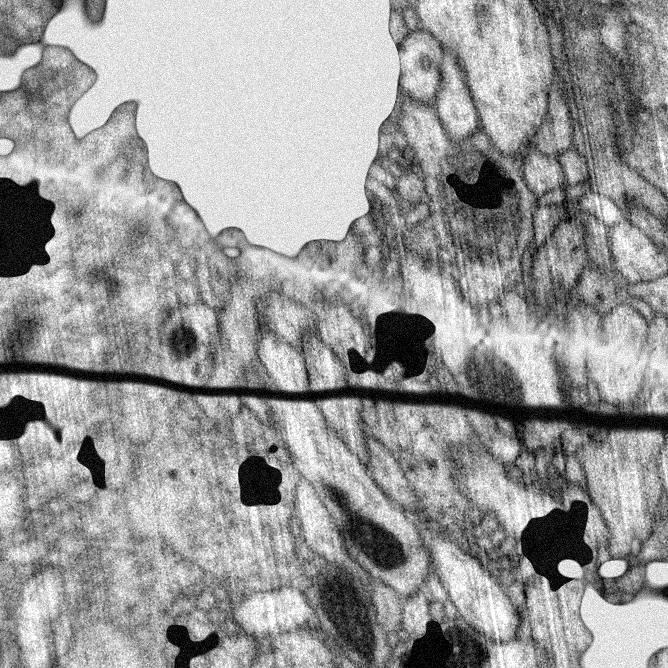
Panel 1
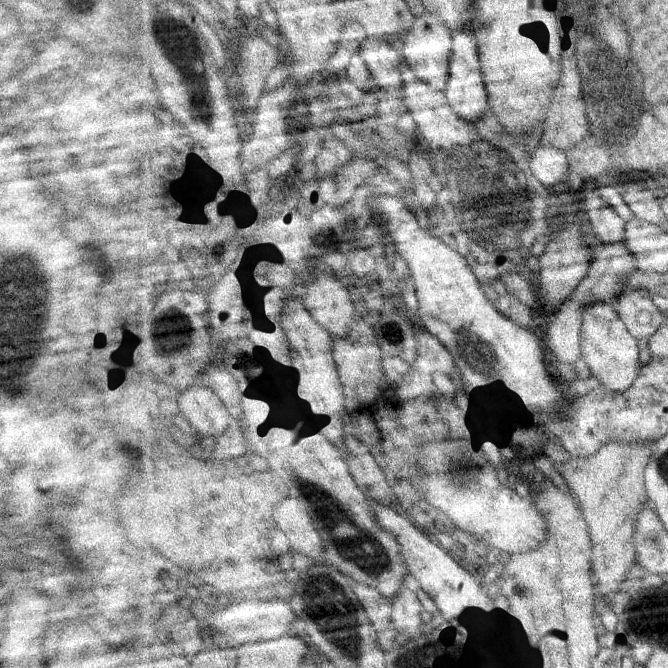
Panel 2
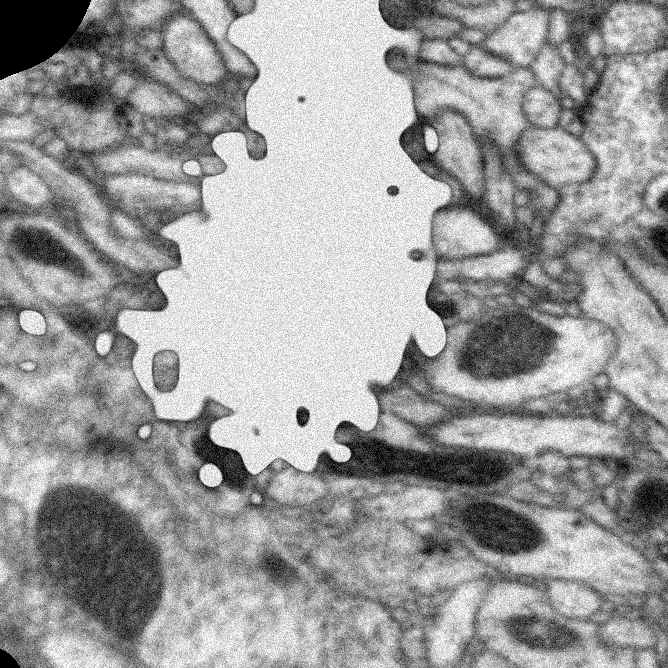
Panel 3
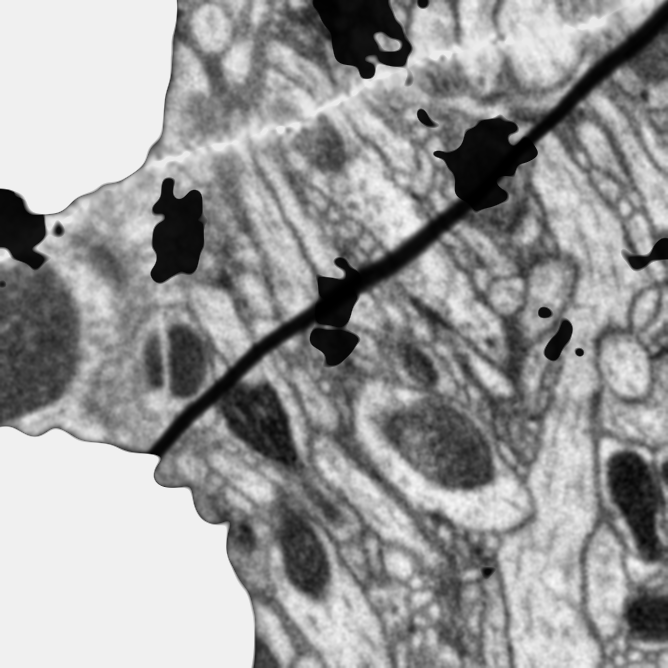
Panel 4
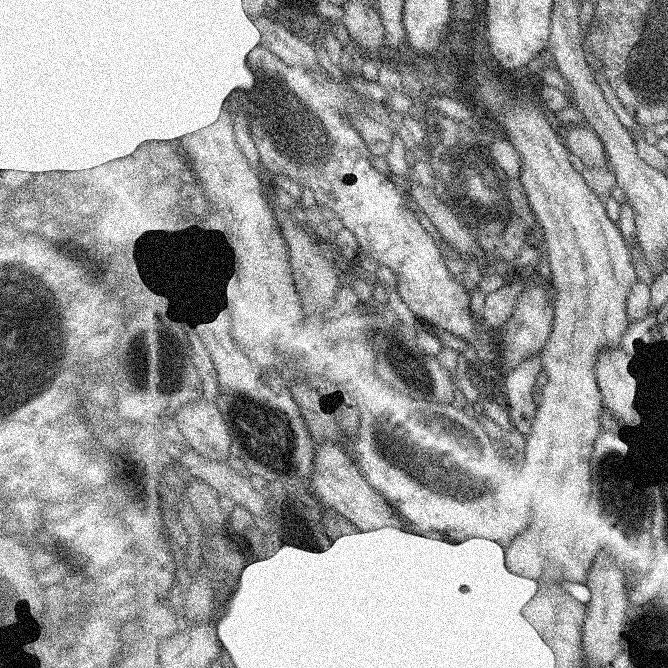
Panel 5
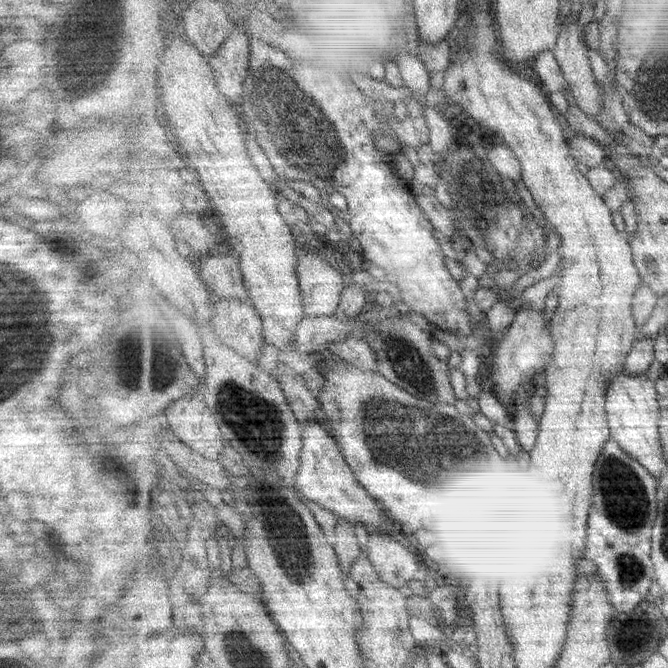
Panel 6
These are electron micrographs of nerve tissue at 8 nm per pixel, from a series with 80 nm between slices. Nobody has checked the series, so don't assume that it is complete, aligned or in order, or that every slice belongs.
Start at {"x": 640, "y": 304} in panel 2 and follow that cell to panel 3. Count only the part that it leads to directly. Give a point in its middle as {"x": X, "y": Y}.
{"x": 542, "y": 107}

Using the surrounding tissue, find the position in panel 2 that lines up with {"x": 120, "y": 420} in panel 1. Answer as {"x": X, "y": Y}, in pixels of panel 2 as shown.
{"x": 109, "y": 431}

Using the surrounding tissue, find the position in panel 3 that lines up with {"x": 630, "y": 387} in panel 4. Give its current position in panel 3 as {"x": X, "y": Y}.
{"x": 588, "y": 173}

